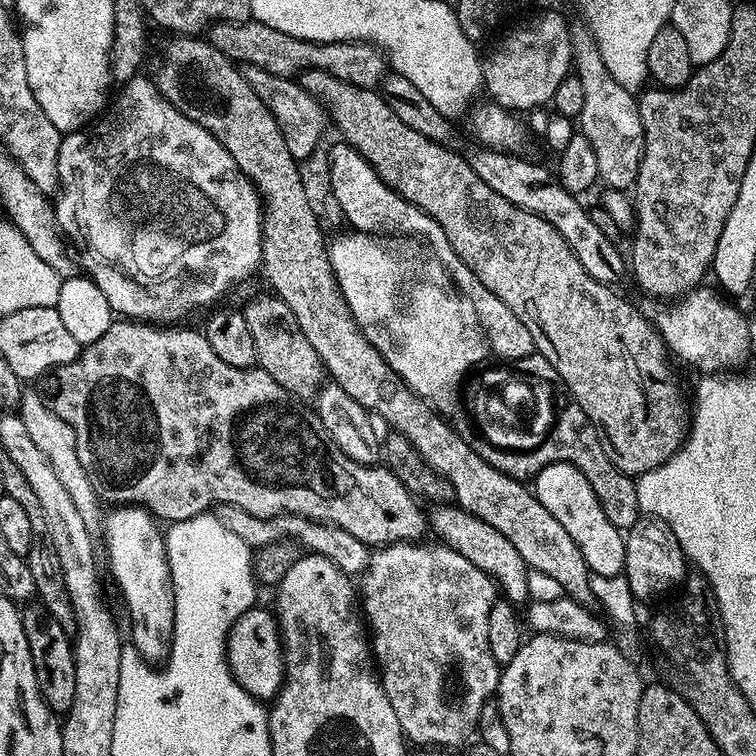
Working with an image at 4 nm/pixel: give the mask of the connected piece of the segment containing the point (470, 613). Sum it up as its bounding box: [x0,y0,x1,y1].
[362,542,498,746]

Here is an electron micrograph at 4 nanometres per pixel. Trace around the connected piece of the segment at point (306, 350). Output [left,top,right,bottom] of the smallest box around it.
[242,294,325,398]

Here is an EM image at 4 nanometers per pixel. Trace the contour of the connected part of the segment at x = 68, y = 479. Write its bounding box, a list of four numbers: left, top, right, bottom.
[18,386,98,521]

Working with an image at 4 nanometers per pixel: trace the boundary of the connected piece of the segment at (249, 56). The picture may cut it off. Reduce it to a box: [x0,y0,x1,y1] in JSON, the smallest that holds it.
[206,19,386,90]

